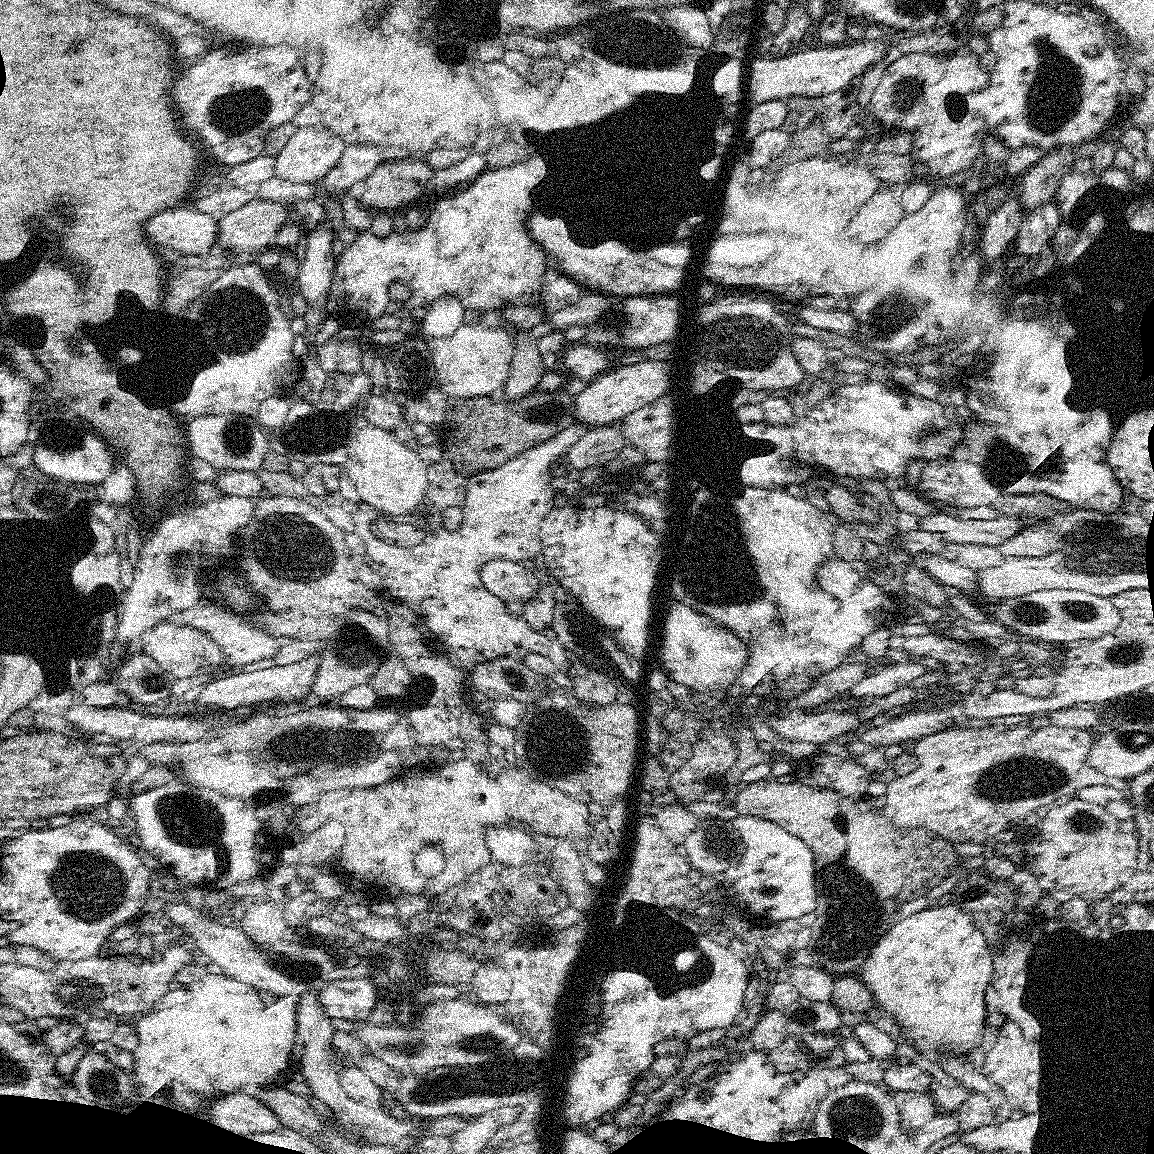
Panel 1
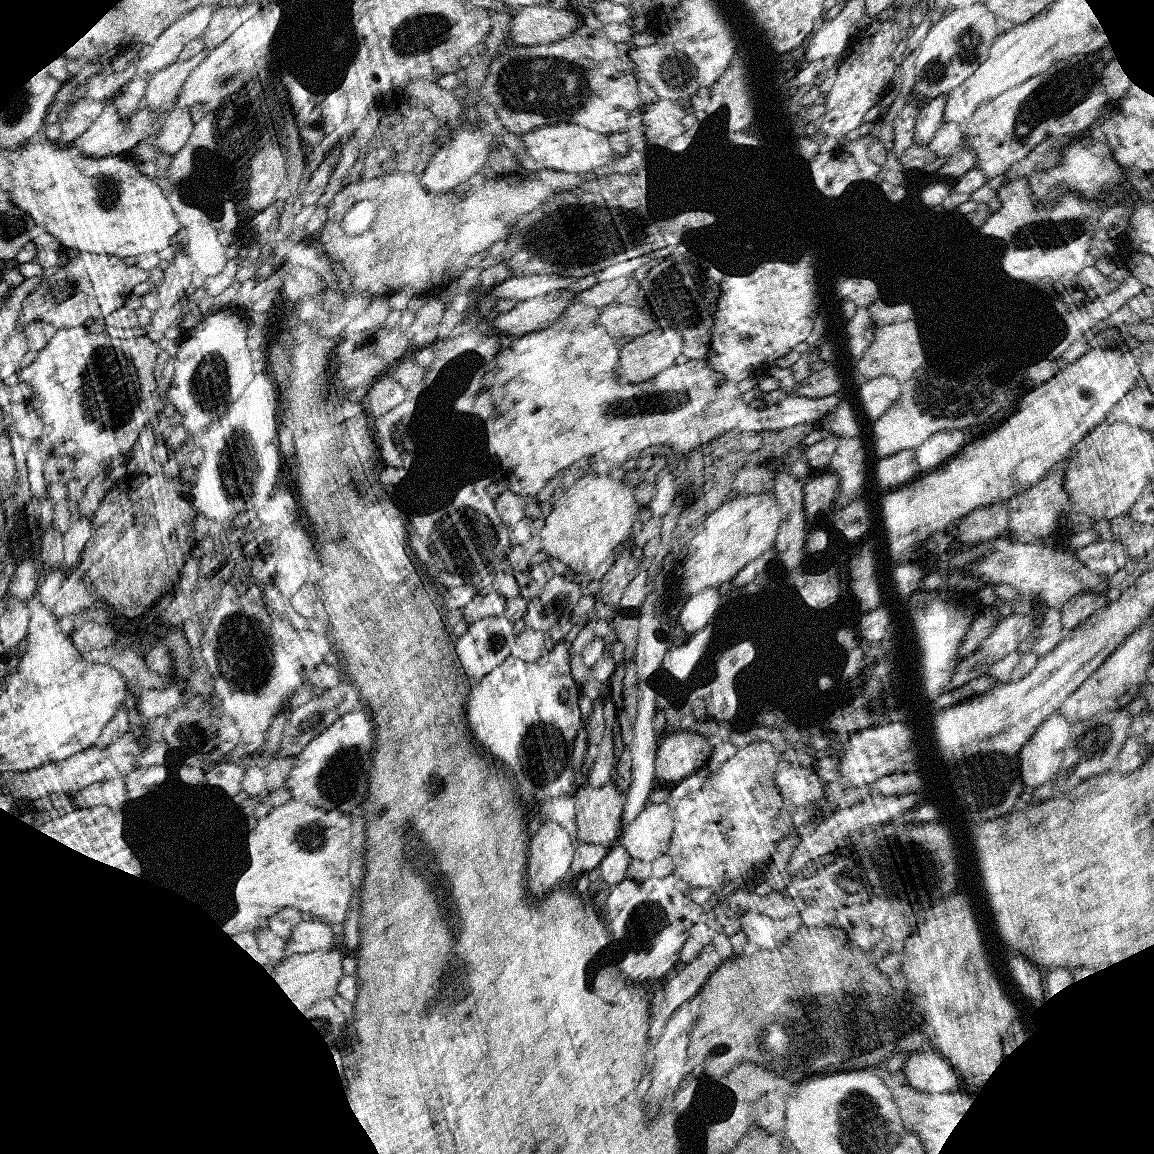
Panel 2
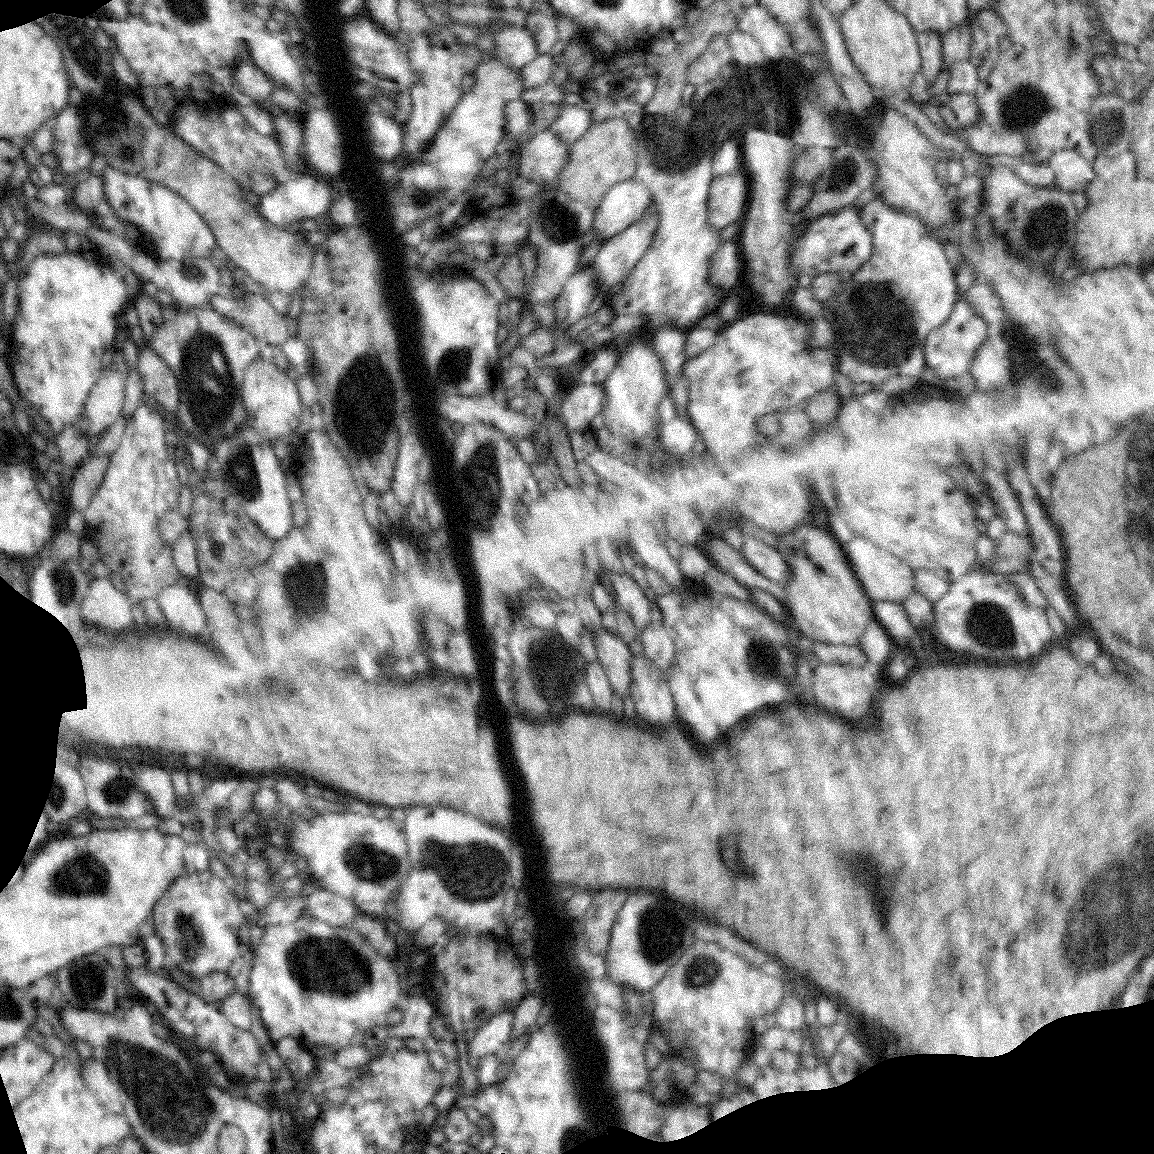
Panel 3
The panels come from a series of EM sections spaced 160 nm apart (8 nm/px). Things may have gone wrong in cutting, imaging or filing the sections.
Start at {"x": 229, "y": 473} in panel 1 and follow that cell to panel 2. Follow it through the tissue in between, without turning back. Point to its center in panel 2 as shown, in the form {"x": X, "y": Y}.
{"x": 493, "y": 604}

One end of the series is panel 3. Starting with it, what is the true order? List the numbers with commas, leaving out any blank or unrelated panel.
3, 2, 1

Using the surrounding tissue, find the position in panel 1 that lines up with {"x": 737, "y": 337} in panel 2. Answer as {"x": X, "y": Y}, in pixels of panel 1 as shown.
{"x": 581, "y": 549}

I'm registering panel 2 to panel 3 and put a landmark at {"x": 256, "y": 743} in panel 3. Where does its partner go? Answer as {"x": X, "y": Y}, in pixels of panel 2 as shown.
{"x": 268, "y": 245}

